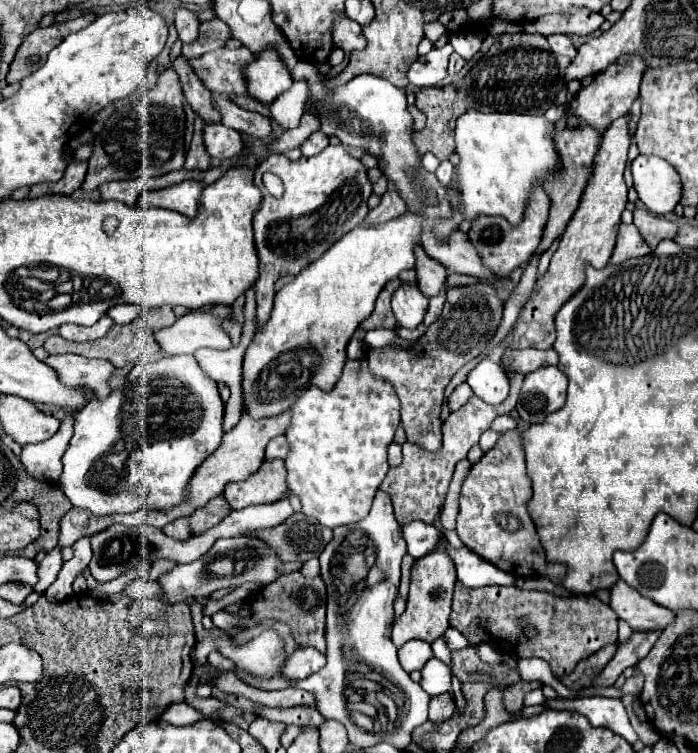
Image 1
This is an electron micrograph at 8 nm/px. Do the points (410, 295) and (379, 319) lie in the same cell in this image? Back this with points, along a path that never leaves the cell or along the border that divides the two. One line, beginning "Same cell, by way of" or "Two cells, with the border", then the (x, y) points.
Two cells, with the border (398, 324), (392, 312), (391, 299), (393, 298), (395, 291), (397, 291), (397, 289), (399, 289), (399, 287), (401, 287), (402, 284)

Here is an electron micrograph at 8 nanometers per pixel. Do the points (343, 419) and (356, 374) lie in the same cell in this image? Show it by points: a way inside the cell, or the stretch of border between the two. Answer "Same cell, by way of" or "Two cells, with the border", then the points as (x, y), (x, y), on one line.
Same cell, by way of (355, 410)

